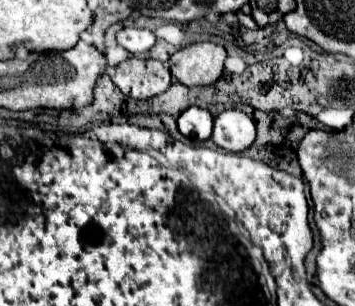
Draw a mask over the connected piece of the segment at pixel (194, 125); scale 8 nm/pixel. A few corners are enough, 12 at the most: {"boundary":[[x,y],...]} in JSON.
{"boundary":[[197,106],[179,116],[179,132],[191,140],[207,140],[213,116]]}

